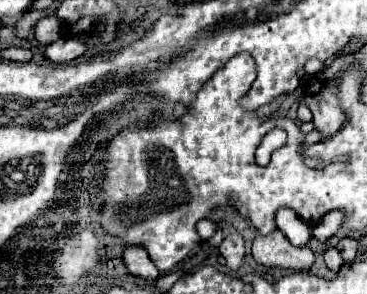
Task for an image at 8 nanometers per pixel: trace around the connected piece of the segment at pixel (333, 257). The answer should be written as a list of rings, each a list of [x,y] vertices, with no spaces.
[[[329,249],[325,253],[325,265],[327,265],[329,271],[339,271],[341,265],[343,265],[343,259],[341,259],[341,255],[335,249]]]

